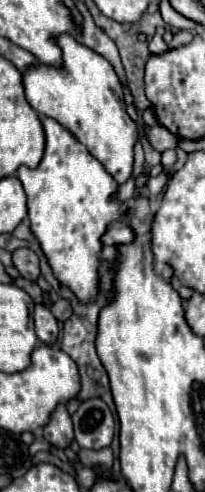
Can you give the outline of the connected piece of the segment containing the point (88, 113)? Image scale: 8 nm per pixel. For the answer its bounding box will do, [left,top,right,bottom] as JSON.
[22,34,142,184]

